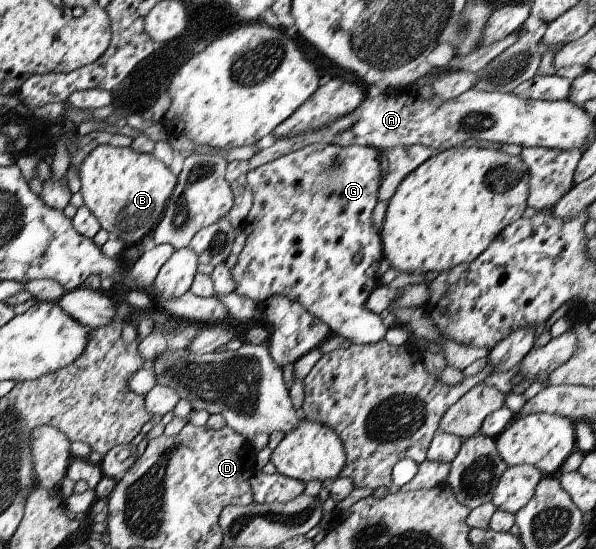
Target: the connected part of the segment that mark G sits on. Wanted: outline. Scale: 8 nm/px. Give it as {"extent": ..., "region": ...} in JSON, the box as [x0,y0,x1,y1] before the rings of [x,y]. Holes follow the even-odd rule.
{"extent":[230,144,387,344],"region":[[[310,144],[249,170],[247,182],[253,191],[253,208],[241,227],[246,234],[245,246],[230,270],[236,283],[235,294],[260,304],[271,296],[286,296],[327,324],[331,335],[343,336],[350,344],[383,340],[387,326],[380,315],[365,308],[369,294],[379,286],[376,276],[367,276],[367,268],[383,258],[380,230],[373,226],[373,208],[379,202],[381,157],[380,150],[370,146]],[[356,254],[361,254],[358,263],[353,262]]]}

